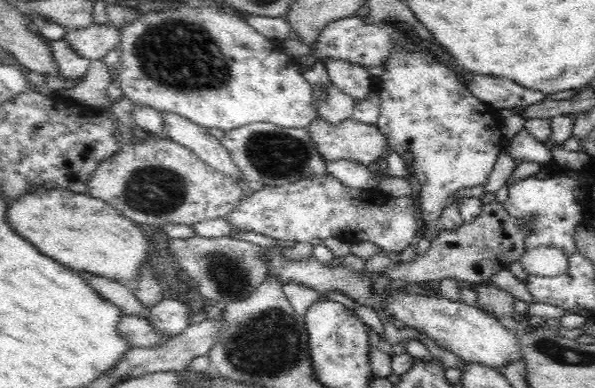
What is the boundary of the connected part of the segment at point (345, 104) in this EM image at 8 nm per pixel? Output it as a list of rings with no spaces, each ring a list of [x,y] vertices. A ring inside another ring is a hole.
[[[333,83],[324,86],[327,88],[327,95],[323,99],[316,101],[315,105],[318,117],[331,124],[338,124],[351,118],[356,100],[343,93]]]

